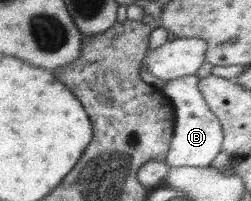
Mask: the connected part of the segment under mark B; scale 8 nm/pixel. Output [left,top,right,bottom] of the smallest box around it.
[160,75,223,167]

